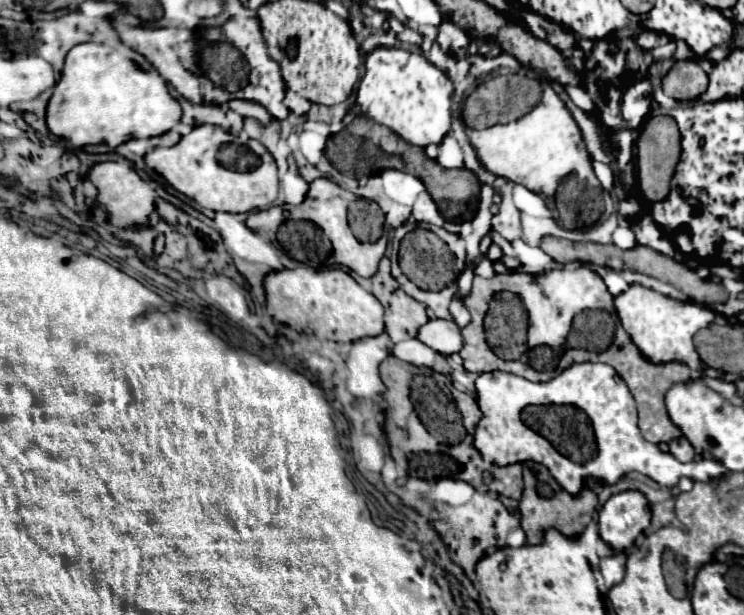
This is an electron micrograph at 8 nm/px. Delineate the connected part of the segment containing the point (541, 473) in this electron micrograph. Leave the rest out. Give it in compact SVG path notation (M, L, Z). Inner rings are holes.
M527 461L523 463L523 497L519 501L519 513L521 513L521 527L527 533L527 543L537 545L543 541L543 533L551 527L559 529L561 533L573 537L579 535L587 523L593 519L593 513L597 509L597 495L589 489L583 489L577 497L571 497L567 491L563 491L559 487L559 483L547 475L549 471L535 463L535 461ZM549 481L549 483L547 483Z

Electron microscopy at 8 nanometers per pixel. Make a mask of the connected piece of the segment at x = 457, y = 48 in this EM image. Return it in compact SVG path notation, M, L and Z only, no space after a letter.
M443 21L439 25L439 37L437 37L439 47L451 55L451 57L465 57L467 55L467 45L469 37L451 21Z

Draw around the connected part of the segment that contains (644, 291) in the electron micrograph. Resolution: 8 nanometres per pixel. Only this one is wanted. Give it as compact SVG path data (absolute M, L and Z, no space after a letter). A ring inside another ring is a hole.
M631 285L625 293L615 297L615 311L619 315L623 329L629 333L631 341L635 343L635 347L641 351L641 355L647 361L651 363L679 361L693 371L705 369L705 365L701 363L693 347L693 335L701 327L707 327L713 321L715 313L711 309L691 301L677 301L671 297L665 297L643 285Z

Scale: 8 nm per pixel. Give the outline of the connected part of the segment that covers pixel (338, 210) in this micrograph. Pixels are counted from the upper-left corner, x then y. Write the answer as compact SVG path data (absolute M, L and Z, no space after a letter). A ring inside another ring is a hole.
M315 179L311 185L309 185L309 191L307 191L307 197L303 203L299 205L279 205L279 207L271 207L267 211L255 211L249 215L247 219L247 227L251 231L257 231L257 233L265 233L269 237L270 241L276 246L280 247L276 234L279 225L287 219L305 219L305 221L313 221L317 227L323 229L323 233L329 237L332 245L332 253L329 260L329 265L341 265L349 267L351 271L355 271L357 275L361 277L373 277L375 275L375 269L379 267L379 261L385 253L385 243L387 243L387 237L383 235L377 243L361 243L355 239L355 235L351 233L349 229L349 223L347 223L347 205L357 199L353 193L341 189L337 183L329 181L329 179Z

